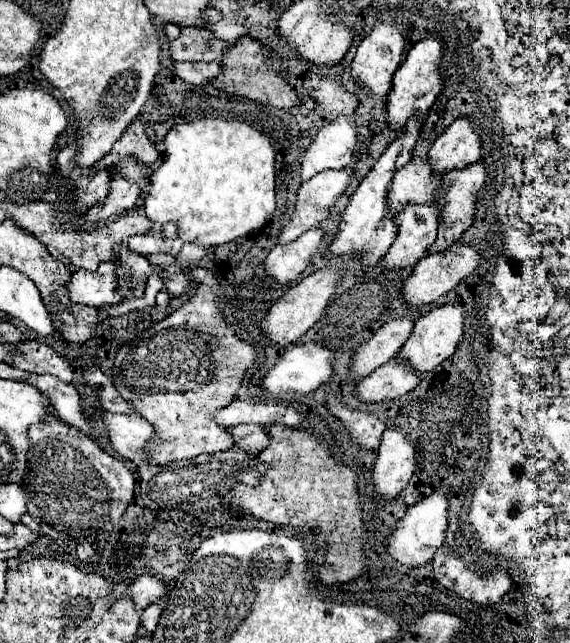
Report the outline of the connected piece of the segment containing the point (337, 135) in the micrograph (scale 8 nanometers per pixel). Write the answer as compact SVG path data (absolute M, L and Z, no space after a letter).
M339 114L335 122L321 128L301 164L301 178L309 180L315 172L341 170L351 164L357 146L357 126L353 116Z

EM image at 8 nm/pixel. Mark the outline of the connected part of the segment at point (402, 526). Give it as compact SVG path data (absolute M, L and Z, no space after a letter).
M443 486L441 490L437 490L435 494L431 494L431 496L425 498L423 502L411 506L411 508L407 510L405 518L401 518L401 520L397 522L397 526L395 526L395 530L391 532L389 542L387 542L387 552L389 552L395 560L399 560L399 562L403 562L403 564L407 564L407 566L411 566L411 568L423 566L423 564L427 564L429 560L433 560L435 550L441 548L441 544L443 544L443 540L445 540L449 500L451 500L449 488Z

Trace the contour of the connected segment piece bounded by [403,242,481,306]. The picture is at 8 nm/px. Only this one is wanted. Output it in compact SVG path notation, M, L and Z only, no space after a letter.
M455 242L453 246L449 246L443 252L435 252L435 254L421 258L417 262L413 274L405 280L405 286L403 286L405 302L409 302L411 306L423 306L423 304L431 304L435 300L439 300L451 288L455 288L463 278L471 276L475 272L475 268L479 266L479 262L481 262L479 248L473 244L463 244L463 242Z

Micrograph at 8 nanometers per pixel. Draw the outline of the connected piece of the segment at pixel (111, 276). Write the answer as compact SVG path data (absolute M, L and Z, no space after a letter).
M105 262L95 272L75 270L69 282L69 298L87 306L117 306L123 296L115 290L115 264Z

